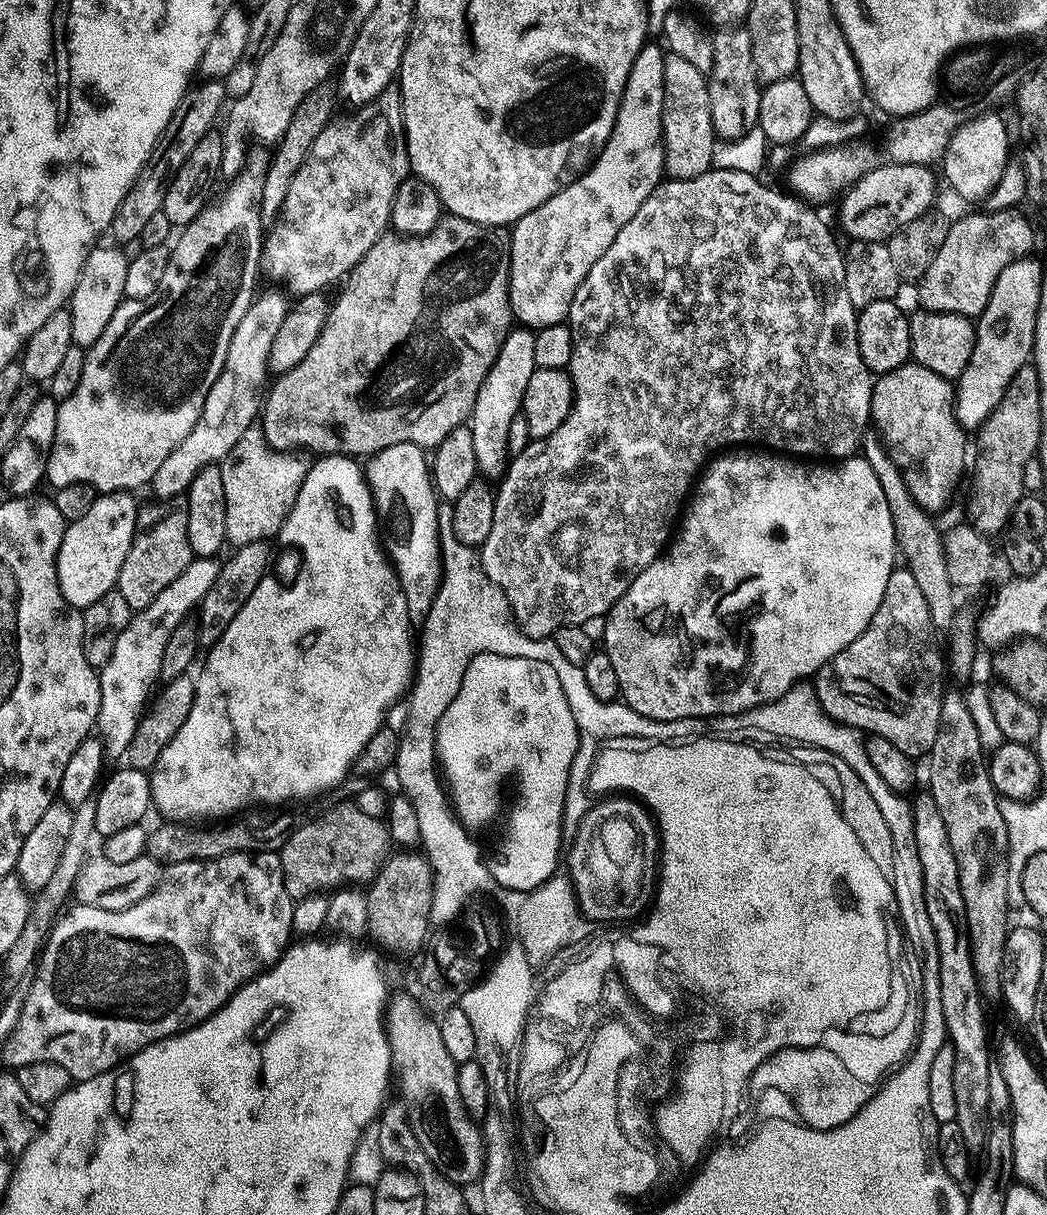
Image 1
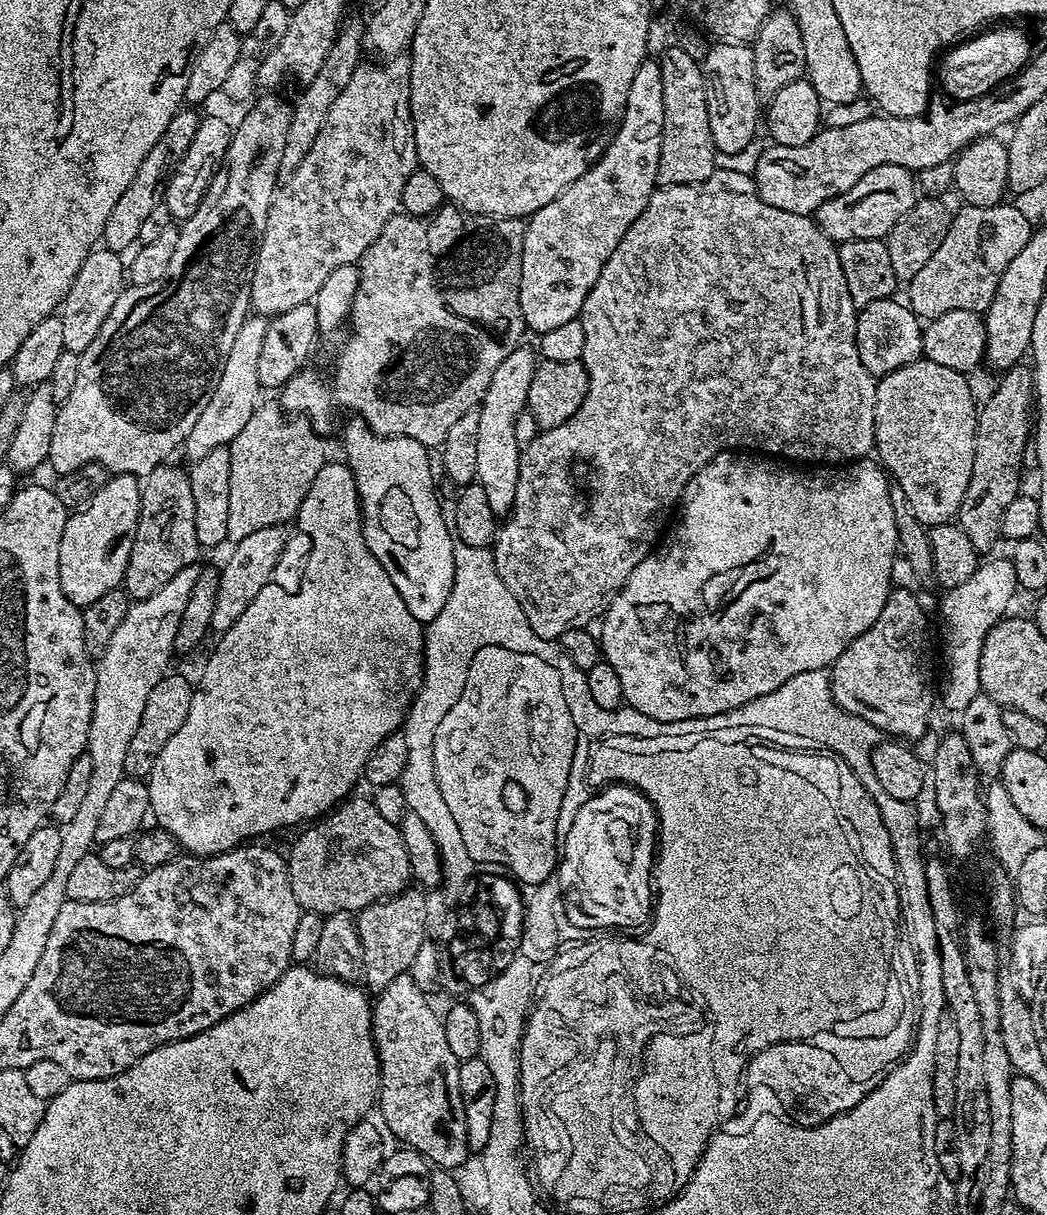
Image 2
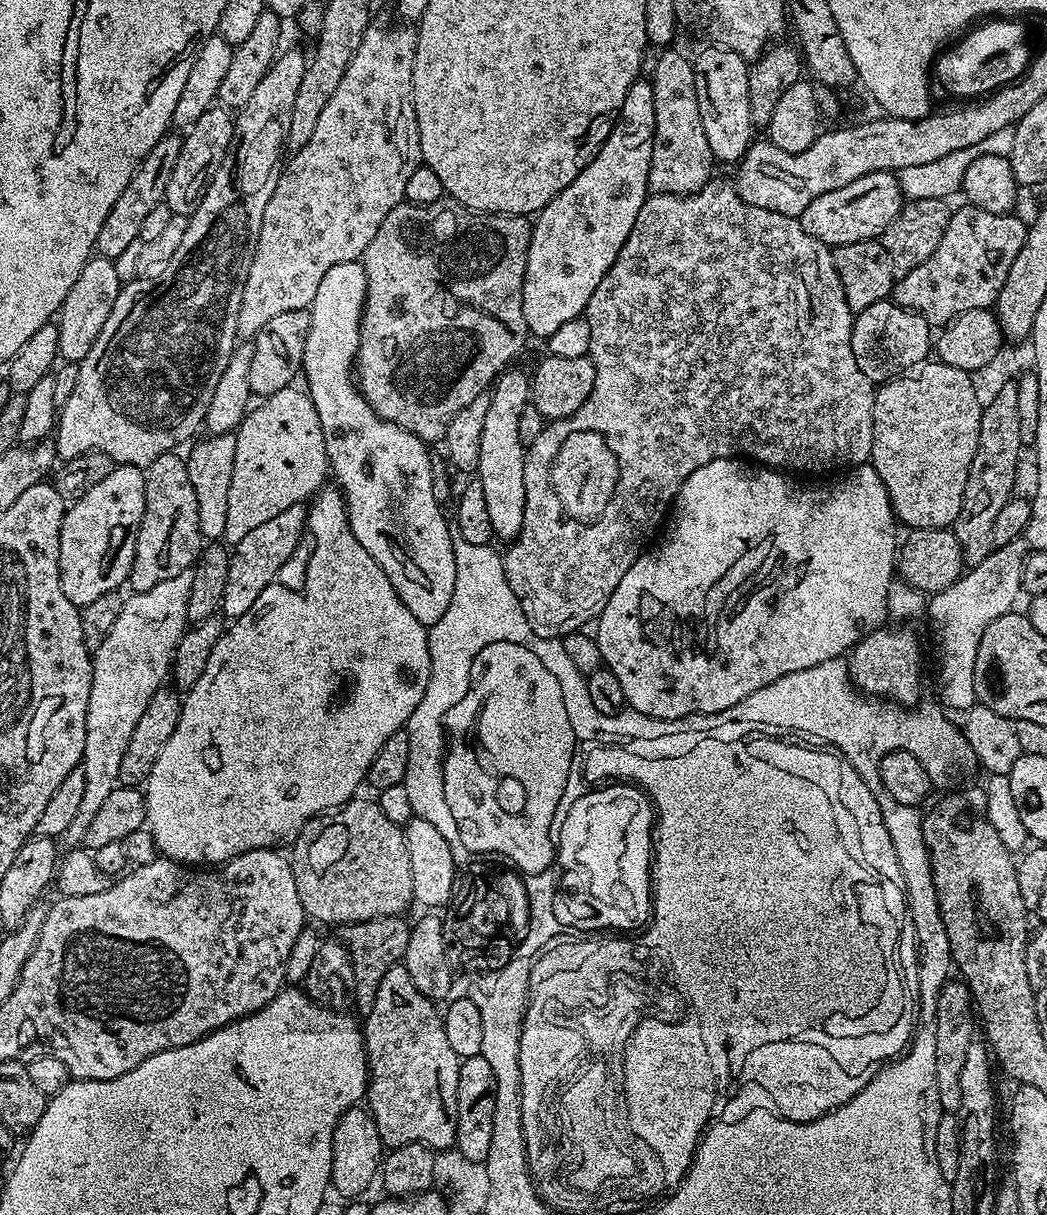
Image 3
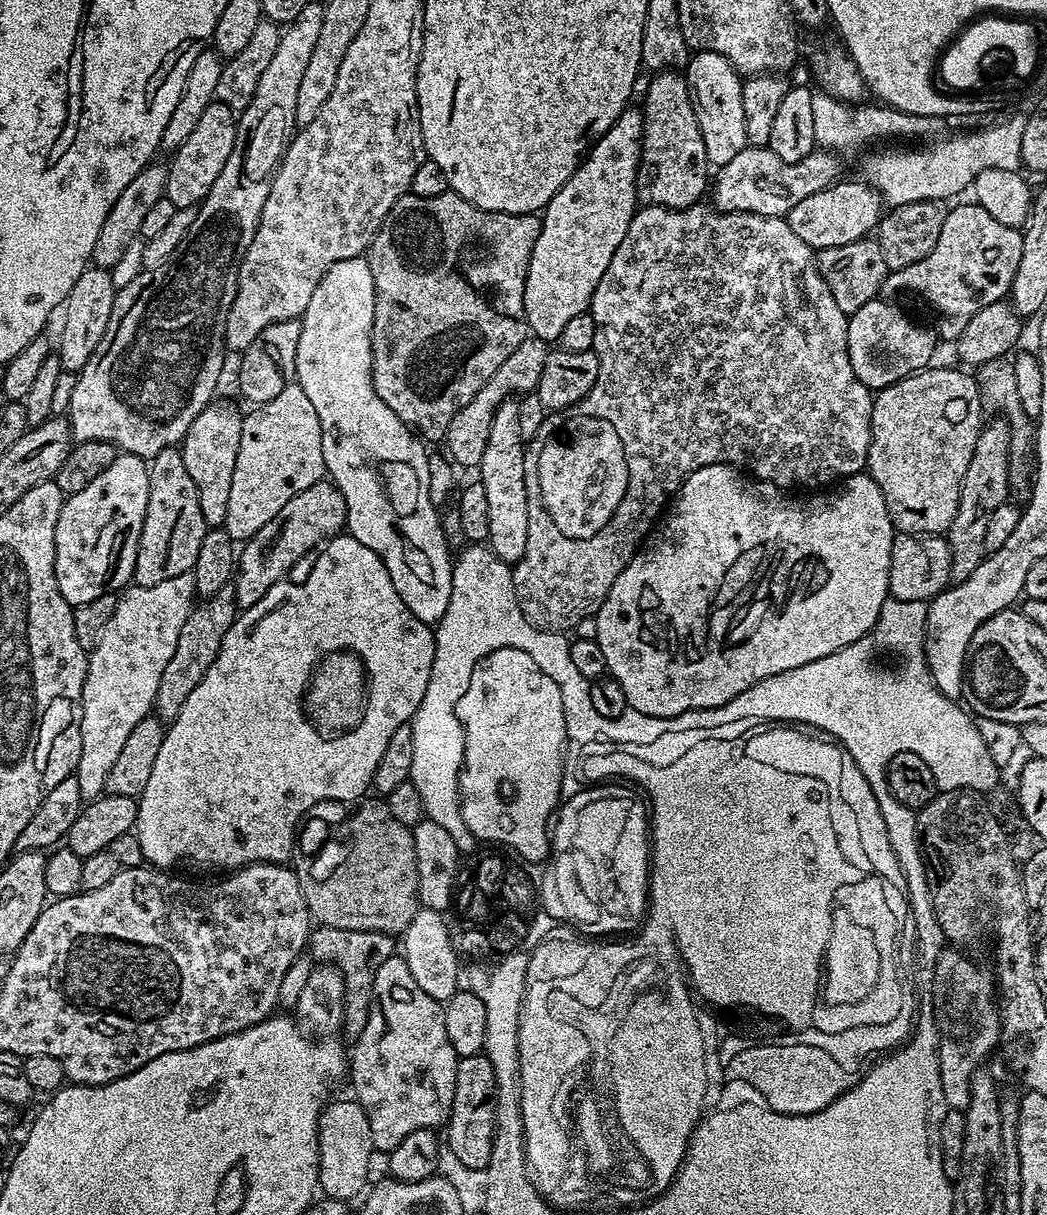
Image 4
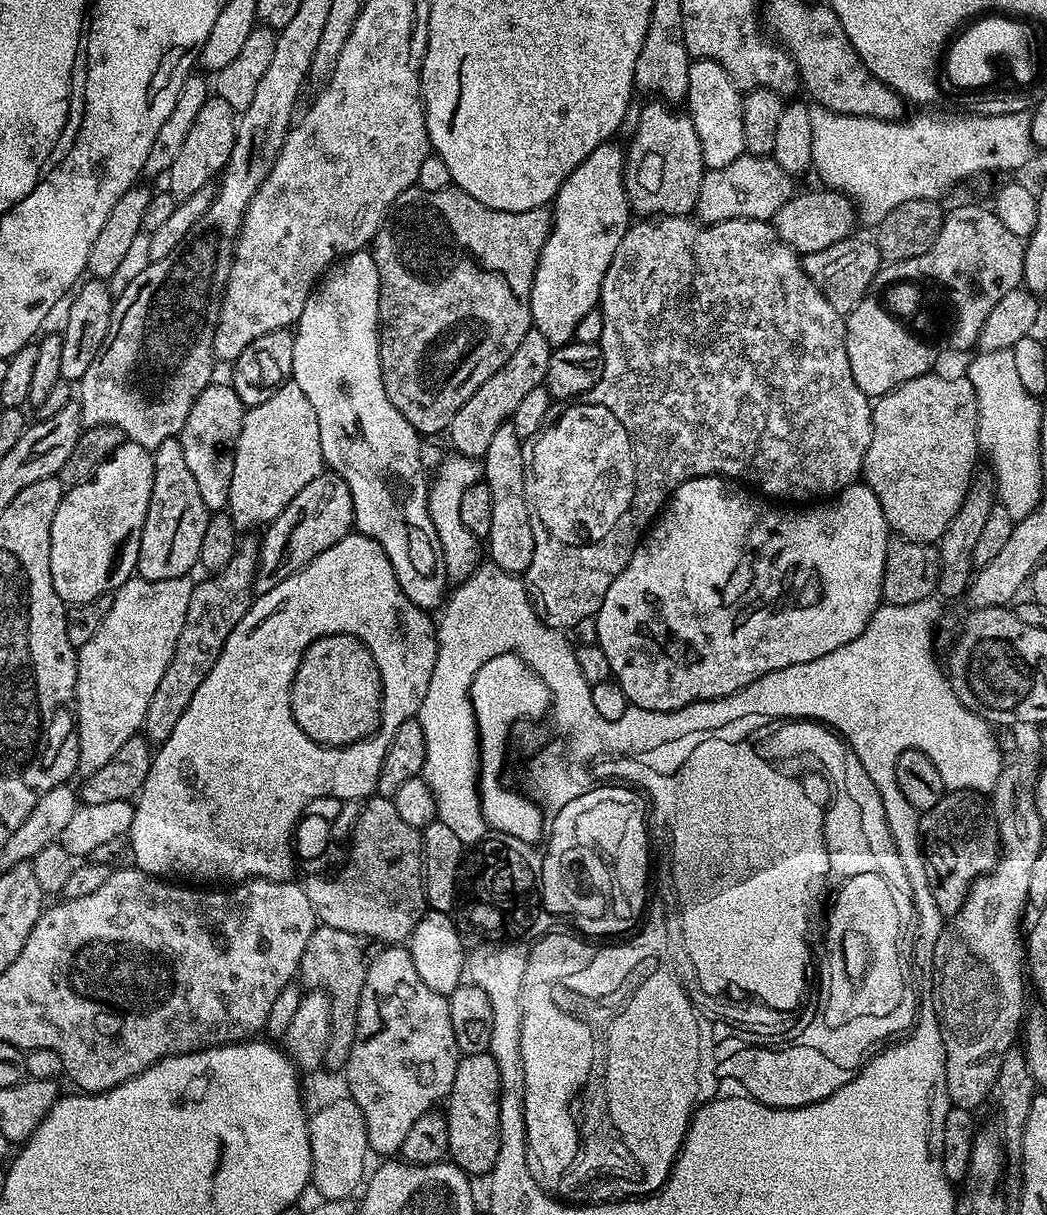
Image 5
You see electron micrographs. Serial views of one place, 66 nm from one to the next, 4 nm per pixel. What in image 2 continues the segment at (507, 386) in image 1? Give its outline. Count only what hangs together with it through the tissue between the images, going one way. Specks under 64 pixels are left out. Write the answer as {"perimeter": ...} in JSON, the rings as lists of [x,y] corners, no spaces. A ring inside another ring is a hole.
{"perimeter":[[[527,346],[515,348],[494,370],[494,378],[490,378],[490,386],[483,400],[478,405],[478,470],[475,483],[486,490],[486,498],[490,501],[490,510],[498,518],[507,517],[514,506],[514,490],[518,490],[518,470],[522,446],[516,437],[518,414],[525,412],[530,394],[530,381],[534,379],[534,370],[538,356]]]}

